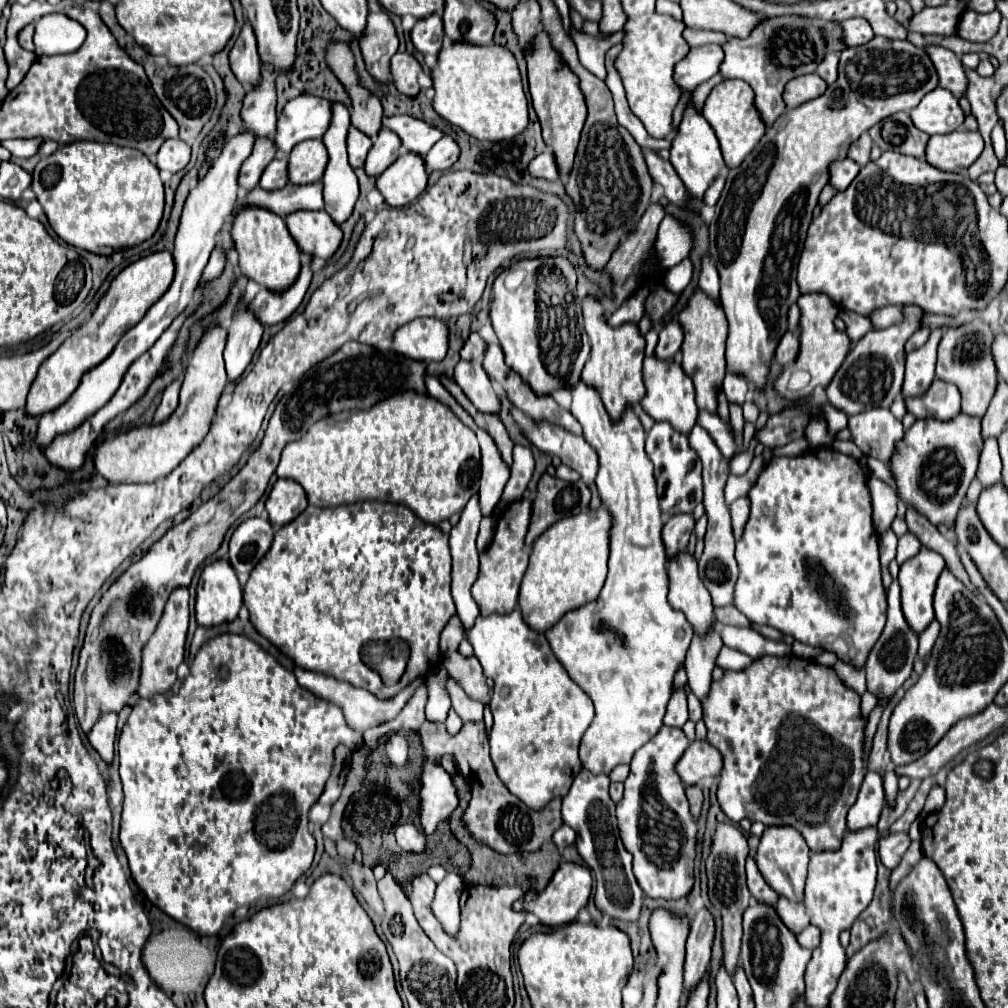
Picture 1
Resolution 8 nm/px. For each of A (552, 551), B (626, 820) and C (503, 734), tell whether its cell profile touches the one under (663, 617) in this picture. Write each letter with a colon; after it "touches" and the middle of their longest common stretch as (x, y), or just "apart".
A: touches (605, 577)
B: touches (645, 743)
C: touches (573, 681)

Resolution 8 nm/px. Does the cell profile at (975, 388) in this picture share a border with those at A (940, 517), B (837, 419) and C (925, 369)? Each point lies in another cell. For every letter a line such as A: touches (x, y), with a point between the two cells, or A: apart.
A: touches (970, 415)
B: apart
C: touches (936, 353)

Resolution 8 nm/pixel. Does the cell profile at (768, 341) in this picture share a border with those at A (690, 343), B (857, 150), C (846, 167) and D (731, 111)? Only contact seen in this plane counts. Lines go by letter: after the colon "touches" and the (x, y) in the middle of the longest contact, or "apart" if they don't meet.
A: touches (727, 334)
B: touches (855, 142)
C: touches (830, 167)
D: touches (750, 151)

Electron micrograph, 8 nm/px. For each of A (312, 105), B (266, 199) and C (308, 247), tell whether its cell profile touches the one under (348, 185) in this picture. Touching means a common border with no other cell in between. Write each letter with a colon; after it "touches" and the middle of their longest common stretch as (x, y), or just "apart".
A: touches (330, 121)
B: touches (322, 194)
C: touches (331, 218)

